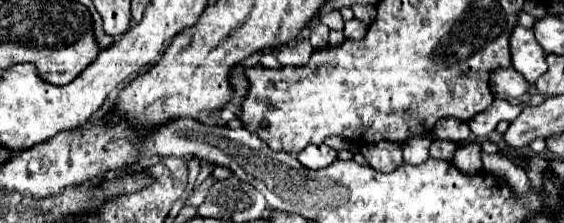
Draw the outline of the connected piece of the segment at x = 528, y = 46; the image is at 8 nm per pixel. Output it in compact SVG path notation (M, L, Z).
M515 27L511 33L511 65L515 71L519 71L529 85L533 85L545 71L545 53L541 45L537 43L535 35L531 29L525 27Z

